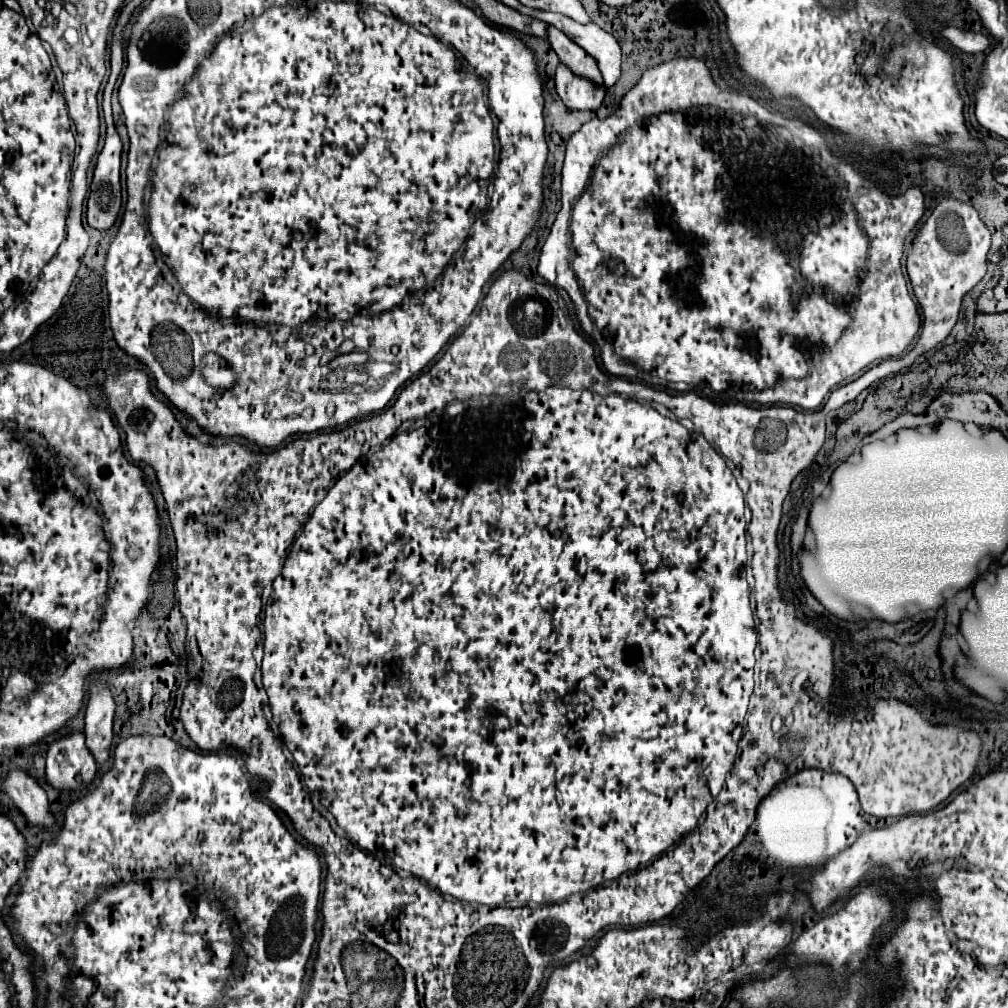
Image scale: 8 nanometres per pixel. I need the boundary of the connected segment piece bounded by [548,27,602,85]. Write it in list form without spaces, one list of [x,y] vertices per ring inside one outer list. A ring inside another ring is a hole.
[[[550,27],[548,41],[556,51],[556,55],[560,57],[560,63],[566,65],[570,71],[574,71],[574,75],[584,75],[586,79],[592,79],[592,83],[596,85],[602,83],[596,61],[584,49],[576,47],[576,43],[572,43],[564,33],[560,33],[556,27]]]

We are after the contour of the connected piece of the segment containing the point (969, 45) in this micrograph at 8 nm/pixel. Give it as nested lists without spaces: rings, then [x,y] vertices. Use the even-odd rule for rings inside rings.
[[[946,27],[942,35],[960,51],[964,53],[982,53],[990,47],[990,39],[982,33],[972,33],[972,31],[962,31],[956,27]]]

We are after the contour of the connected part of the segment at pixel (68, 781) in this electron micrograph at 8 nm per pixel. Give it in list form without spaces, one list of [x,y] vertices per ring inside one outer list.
[[[74,731],[50,743],[46,779],[56,789],[80,789],[96,775],[96,761],[84,743],[84,733]]]

